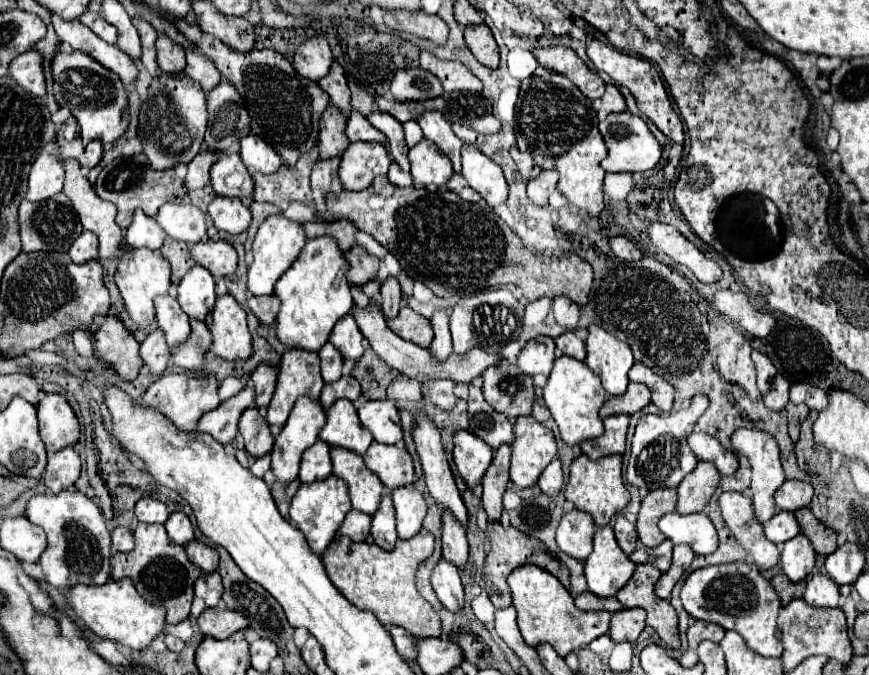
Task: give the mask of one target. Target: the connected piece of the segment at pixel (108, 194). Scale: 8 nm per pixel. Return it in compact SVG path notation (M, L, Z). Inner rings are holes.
M141 153L141 155L133 155L125 159L115 159L107 167L103 167L103 171L97 177L95 191L101 199L117 205L117 225L125 229L129 227L135 209L143 209L145 215L155 217L161 205L181 203L181 197L185 195L185 185L183 181L177 179L175 171L163 171L163 173L149 171L149 165L145 163L145 155Z

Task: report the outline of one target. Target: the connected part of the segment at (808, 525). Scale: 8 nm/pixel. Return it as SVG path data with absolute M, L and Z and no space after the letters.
M807 507L797 511L795 519L801 527L801 533L811 541L817 555L831 555L837 549L837 533L821 527L821 523L817 523L815 515Z

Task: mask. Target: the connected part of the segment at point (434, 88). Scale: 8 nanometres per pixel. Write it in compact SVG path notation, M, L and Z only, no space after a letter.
M403 69L391 81L391 97L397 101L427 101L443 93L435 75L425 69Z

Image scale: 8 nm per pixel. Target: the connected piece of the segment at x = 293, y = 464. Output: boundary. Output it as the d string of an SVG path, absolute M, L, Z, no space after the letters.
M297 399L297 403L293 405L293 411L291 411L285 427L281 429L279 437L275 439L275 445L273 445L273 451L271 451L271 471L275 475L275 483L289 485L297 479L301 455L307 447L311 447L317 441L317 433L321 431L323 421L325 421L325 411L321 409L321 405L317 401Z

